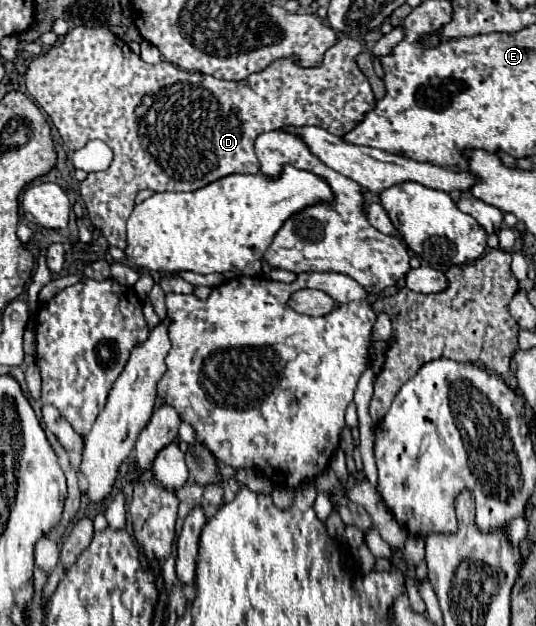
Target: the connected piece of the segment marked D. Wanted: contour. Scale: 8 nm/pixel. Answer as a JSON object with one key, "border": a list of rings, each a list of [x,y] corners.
{"border":[[[104,25],[92,29],[76,27],[44,55],[34,57],[24,79],[28,93],[50,115],[64,145],[71,151],[84,147],[90,139],[100,139],[114,151],[114,161],[106,171],[90,173],[80,183],[80,197],[92,225],[104,233],[112,247],[124,249],[128,245],[126,221],[142,189],[158,193],[196,191],[232,173],[258,173],[260,165],[254,153],[254,139],[284,125],[314,125],[338,137],[346,135],[376,105],[370,83],[354,61],[360,51],[364,47],[358,41],[342,37],[324,53],[320,67],[300,67],[292,57],[284,57],[272,61],[264,71],[248,75],[244,81],[220,81],[210,75],[184,71],[168,61],[150,65]]]}

